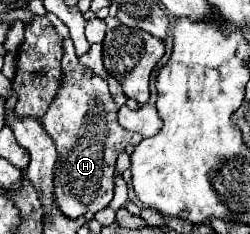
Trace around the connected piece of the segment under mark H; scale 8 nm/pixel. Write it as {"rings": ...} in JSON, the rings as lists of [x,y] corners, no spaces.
{"rings":[[[65,38],[63,50],[59,94],[53,98],[41,124],[53,138],[59,154],[59,162],[55,164],[57,204],[67,218],[77,218],[87,212],[99,212],[111,202],[115,160],[127,146],[135,146],[141,136],[127,132],[117,124],[119,106],[111,98],[107,82],[79,64],[71,38]]]}

